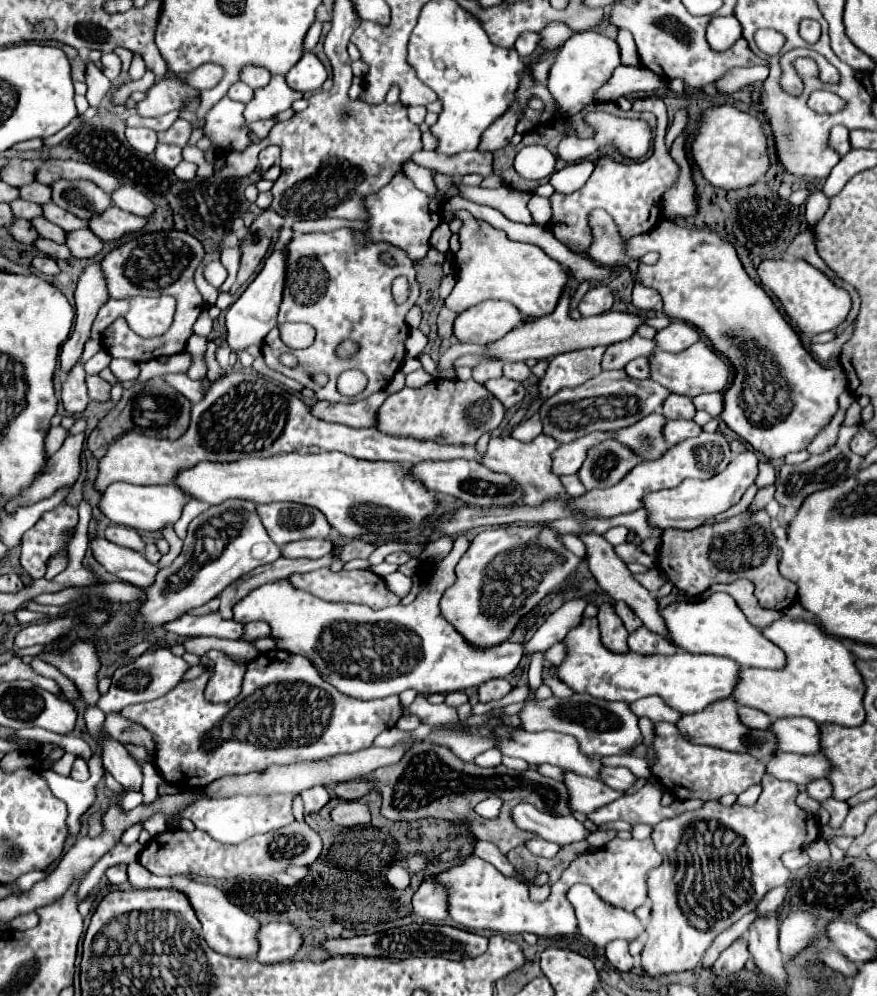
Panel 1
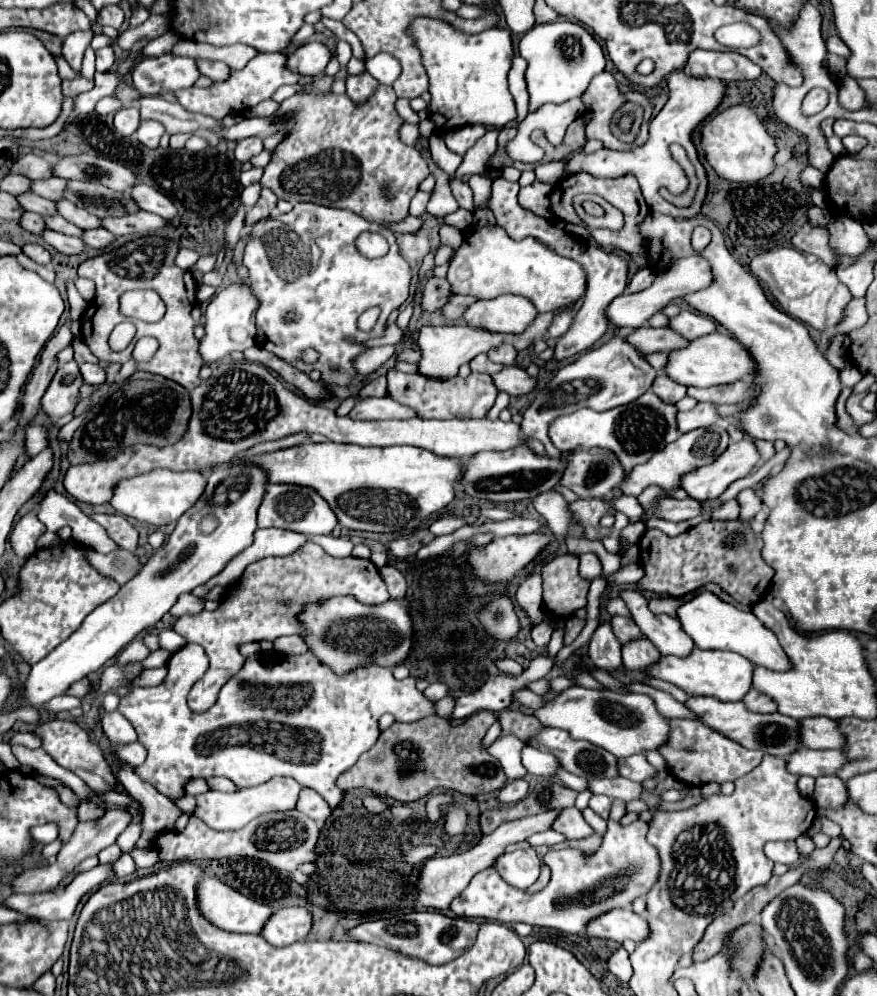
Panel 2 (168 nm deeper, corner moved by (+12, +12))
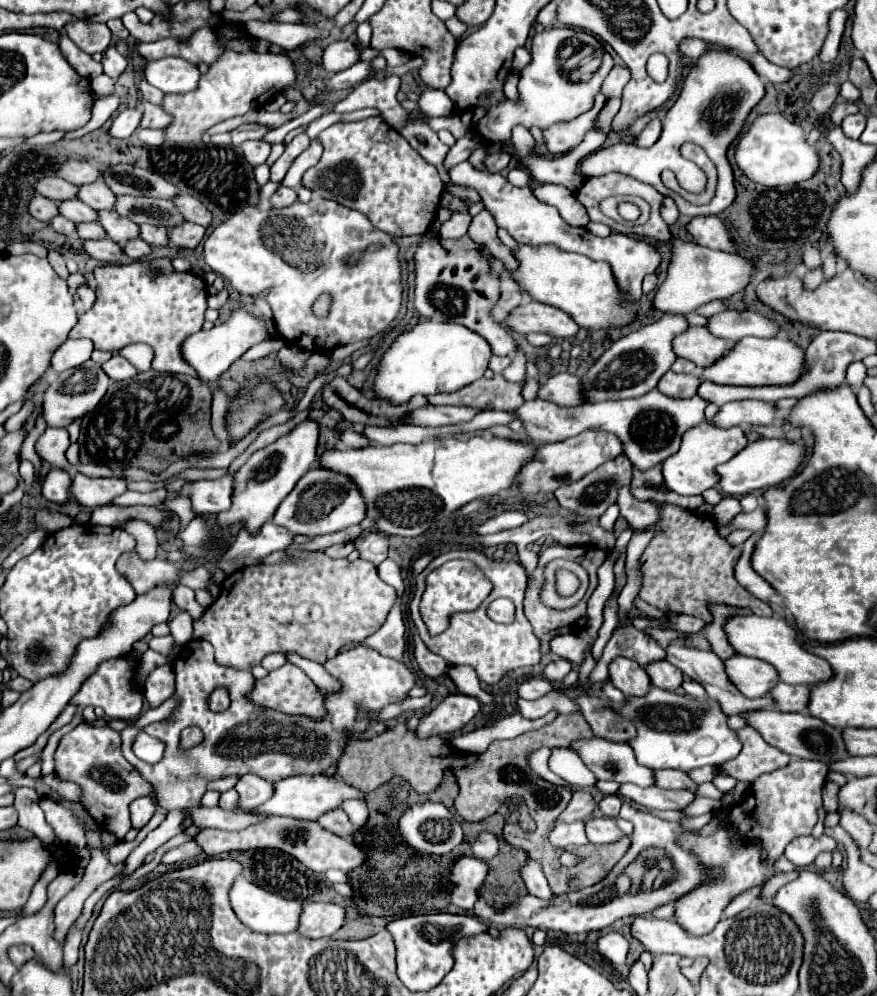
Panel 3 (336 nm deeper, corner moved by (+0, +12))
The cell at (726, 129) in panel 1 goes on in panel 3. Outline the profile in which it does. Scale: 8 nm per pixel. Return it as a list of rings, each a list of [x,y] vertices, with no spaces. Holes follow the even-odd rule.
[[[781,113],[761,115],[753,125],[749,125],[739,139],[735,159],[741,171],[751,181],[767,187],[797,185],[801,181],[807,181],[819,171],[819,165],[821,165],[819,151],[815,149],[815,145],[807,143],[803,127],[789,121]]]

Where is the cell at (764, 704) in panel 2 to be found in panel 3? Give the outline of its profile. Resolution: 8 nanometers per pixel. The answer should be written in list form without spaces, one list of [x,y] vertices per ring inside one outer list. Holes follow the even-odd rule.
[[[781,681],[771,691],[773,699],[777,701],[779,711],[797,711],[797,713],[807,709],[809,693],[811,689],[807,685],[785,685]]]

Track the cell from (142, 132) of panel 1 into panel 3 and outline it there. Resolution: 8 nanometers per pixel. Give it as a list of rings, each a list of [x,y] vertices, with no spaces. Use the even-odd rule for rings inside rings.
[[[137,107],[121,111],[121,113],[113,119],[113,123],[111,123],[111,127],[109,127],[109,135],[115,137],[115,139],[127,139],[127,137],[139,127],[141,117],[143,117],[143,113],[141,113],[141,109],[137,109]]]

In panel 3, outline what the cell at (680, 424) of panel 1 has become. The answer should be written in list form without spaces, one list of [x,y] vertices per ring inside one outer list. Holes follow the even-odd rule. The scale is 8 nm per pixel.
[[[731,401],[725,403],[715,415],[713,423],[719,427],[745,427],[745,425],[771,425],[775,421],[775,405],[765,401]]]

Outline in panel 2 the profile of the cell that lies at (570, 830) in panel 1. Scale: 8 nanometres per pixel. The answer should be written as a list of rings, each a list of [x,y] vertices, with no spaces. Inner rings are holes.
[[[575,807],[563,809],[563,811],[557,815],[557,821],[553,821],[551,829],[557,831],[557,833],[561,833],[561,835],[565,835],[567,839],[581,839],[581,837],[593,835],[591,825],[583,819],[581,811],[575,809]]]

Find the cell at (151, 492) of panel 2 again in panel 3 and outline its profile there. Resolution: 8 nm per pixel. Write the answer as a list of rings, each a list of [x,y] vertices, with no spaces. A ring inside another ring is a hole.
[[[223,475],[213,481],[193,481],[183,487],[183,493],[191,497],[193,509],[197,515],[201,513],[221,513],[229,509],[233,497],[233,477]]]

